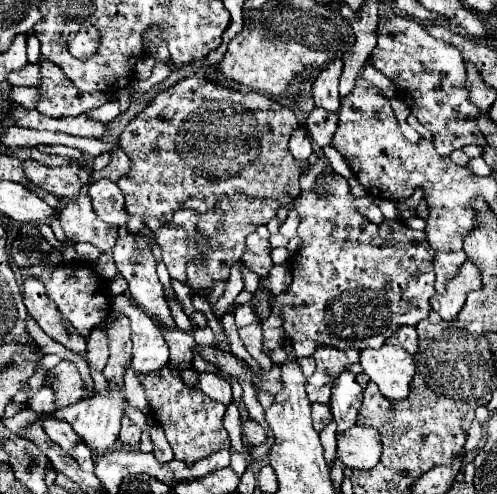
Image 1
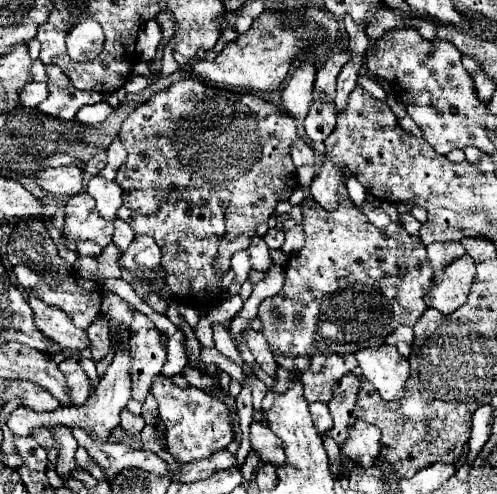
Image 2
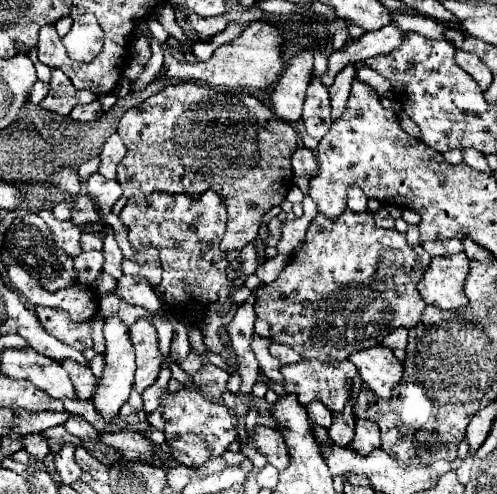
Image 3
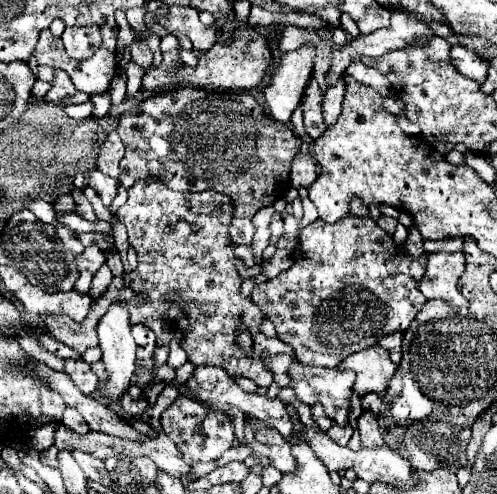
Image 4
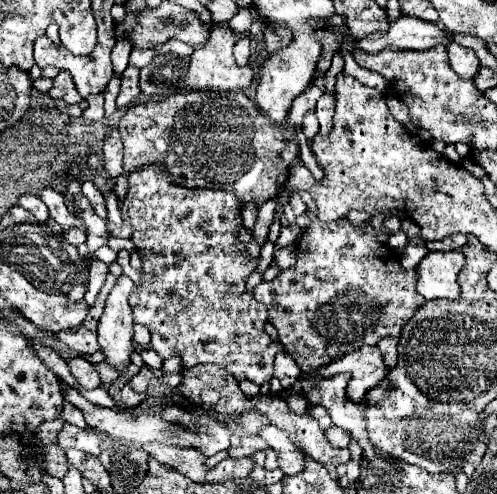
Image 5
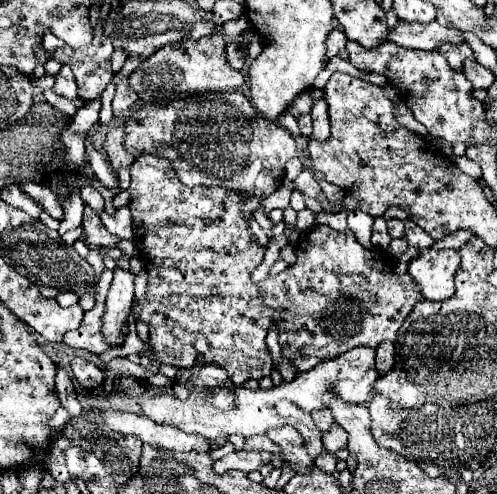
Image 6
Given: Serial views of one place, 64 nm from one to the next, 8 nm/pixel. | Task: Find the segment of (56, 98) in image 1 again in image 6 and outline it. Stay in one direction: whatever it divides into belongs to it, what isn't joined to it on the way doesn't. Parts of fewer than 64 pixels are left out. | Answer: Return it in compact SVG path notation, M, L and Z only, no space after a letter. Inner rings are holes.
M62 68L56 76L56 84L52 88L58 96L66 96L70 100L78 98L76 94L76 82L74 82L74 76L72 76L72 70L70 68Z

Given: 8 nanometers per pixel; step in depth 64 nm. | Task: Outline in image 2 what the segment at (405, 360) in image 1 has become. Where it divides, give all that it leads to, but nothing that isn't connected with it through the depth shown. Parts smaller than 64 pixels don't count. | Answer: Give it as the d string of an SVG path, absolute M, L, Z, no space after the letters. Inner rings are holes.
M382 344L378 348L364 348L356 352L356 360L364 372L364 378L374 384L382 400L400 400L404 396L410 364L394 346Z

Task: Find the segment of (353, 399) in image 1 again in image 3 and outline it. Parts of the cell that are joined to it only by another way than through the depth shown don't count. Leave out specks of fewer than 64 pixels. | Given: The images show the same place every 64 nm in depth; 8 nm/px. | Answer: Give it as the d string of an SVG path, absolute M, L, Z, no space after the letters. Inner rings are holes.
M348 400L348 404L344 406L342 414L334 414L334 424L328 430L332 442L336 446L348 446L352 436L354 436L354 412L352 412L352 404Z

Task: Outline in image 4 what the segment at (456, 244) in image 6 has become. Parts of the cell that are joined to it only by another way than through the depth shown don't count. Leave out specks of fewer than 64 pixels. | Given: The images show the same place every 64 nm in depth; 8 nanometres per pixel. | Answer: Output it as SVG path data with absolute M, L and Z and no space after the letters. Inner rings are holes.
M452 238L452 240L440 240L440 242L424 242L426 252L460 252L464 240Z

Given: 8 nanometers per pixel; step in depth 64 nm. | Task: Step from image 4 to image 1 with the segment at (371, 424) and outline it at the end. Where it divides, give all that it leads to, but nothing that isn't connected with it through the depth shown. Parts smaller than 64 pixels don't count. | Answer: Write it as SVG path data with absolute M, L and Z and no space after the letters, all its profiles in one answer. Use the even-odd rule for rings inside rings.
M352 426L338 436L338 458L348 468L371 469L379 462L381 452L380 434L373 428Z

